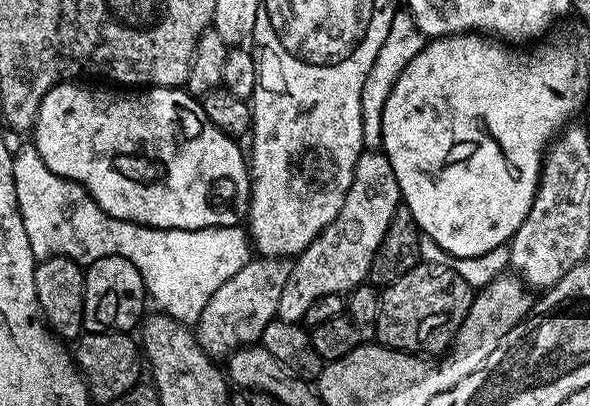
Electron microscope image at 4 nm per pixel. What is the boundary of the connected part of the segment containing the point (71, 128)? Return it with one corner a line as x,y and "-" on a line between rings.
76,80
60,82
54,88
50,88
50,92
46,92
46,96
42,96
42,104
38,108
34,127
34,135
36,134
34,148
38,152
38,156
42,156
46,168
50,168
50,172
79,184
98,204
98,208
102,208
102,212
106,212
118,220
136,222
139,226
153,226
155,230
201,230
215,226
238,226
245,221
250,197
250,179
245,151
244,154
240,151
241,143
231,134
222,132
213,122
207,121
203,109
198,108
197,103
195,106
192,103
195,101
186,96
183,89
154,86
148,89
140,88
135,92
115,94
112,90
95,90
92,86
80,85
84,84

